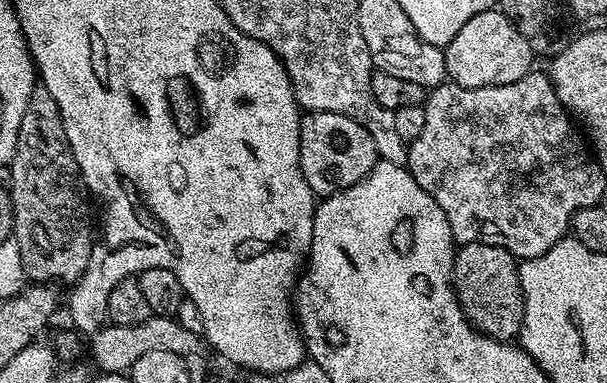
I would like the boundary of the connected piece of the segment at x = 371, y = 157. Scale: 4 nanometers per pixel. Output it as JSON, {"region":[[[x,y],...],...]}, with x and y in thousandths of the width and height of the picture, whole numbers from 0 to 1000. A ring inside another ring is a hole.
{"region":[[[547,290],[506,292],[496,321],[494,439],[507,488],[521,509],[558,504],[593,478],[626,415],[613,352],[606,352],[586,311],[573,311],[573,300],[554,300]]]}

